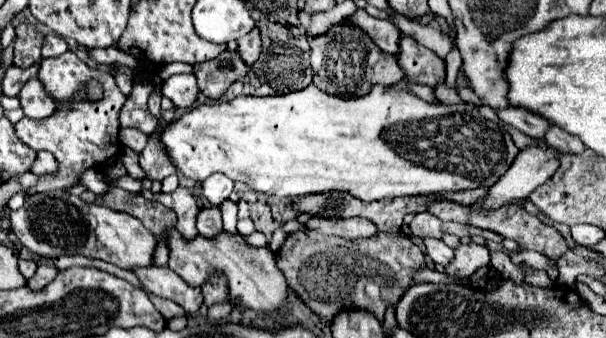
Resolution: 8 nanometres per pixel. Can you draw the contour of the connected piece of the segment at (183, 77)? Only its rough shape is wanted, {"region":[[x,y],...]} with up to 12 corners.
{"region":[[174,74],[162,94],[176,108],[188,108],[198,96],[194,74]]}

